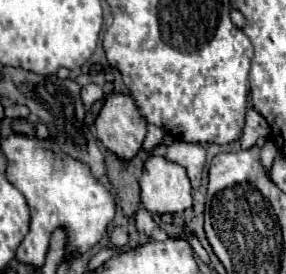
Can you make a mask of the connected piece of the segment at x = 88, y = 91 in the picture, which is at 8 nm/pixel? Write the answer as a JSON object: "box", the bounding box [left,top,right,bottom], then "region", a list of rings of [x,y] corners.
{"box":[82,83,104,109],"region":[[[94,83],[82,87],[82,101],[84,101],[86,109],[88,109],[94,101],[98,101],[102,95],[104,95],[104,93],[102,93],[102,87],[98,87],[98,85],[94,85]]]}

